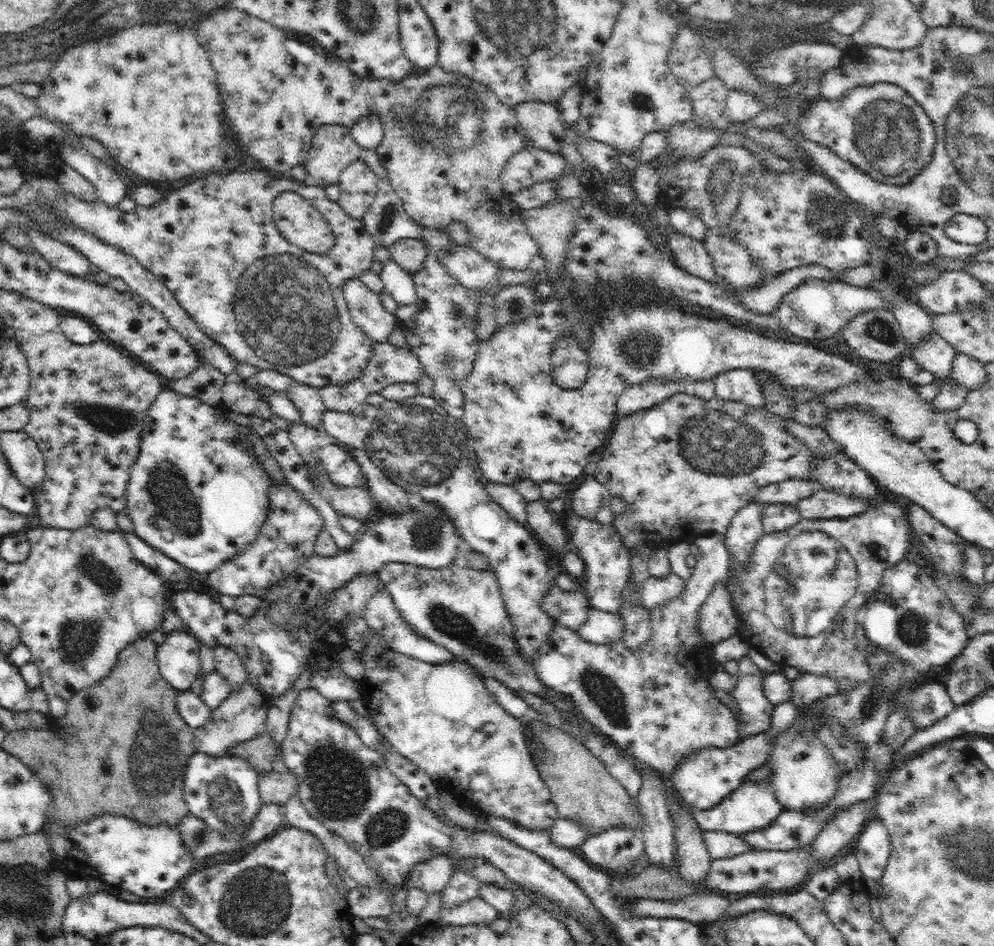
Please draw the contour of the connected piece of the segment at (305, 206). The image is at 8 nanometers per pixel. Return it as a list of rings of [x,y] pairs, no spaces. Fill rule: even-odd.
[[[294,191],[275,198],[273,216],[279,232],[296,248],[324,256],[334,246],[334,233],[308,199]]]

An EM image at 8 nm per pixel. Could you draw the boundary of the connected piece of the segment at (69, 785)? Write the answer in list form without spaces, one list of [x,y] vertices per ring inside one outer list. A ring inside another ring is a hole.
[[[148,636],[140,637],[119,652],[114,668],[99,684],[74,694],[66,715],[56,720],[58,738],[64,742],[58,750],[42,746],[40,730],[18,730],[5,734],[1,749],[38,773],[40,781],[50,787],[52,804],[44,829],[56,824],[67,829],[74,828],[76,824],[94,820],[100,815],[122,815],[152,826],[176,826],[189,814],[183,788],[188,762],[197,754],[195,730],[182,719],[177,707],[178,691],[161,675],[156,655],[157,644]]]

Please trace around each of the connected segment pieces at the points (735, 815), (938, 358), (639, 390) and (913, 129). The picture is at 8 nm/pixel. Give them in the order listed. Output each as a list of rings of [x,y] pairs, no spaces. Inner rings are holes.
[[[767,779],[757,782],[743,780],[734,792],[730,792],[724,800],[720,801],[718,806],[714,806],[710,810],[692,808],[696,823],[702,831],[723,831],[738,836],[766,828],[778,818],[779,814],[782,814],[782,811],[784,810],[780,806],[779,800],[776,800],[773,788],[767,784]]]
[[[935,331],[923,339],[916,348],[908,351],[908,355],[937,379],[949,379],[957,351]]]
[[[648,380],[644,384],[634,384],[624,390],[616,401],[616,422],[634,412],[648,410],[664,399],[676,393],[691,391],[688,382],[664,382],[663,380]]]
[[[889,82],[856,86],[841,98],[809,101],[797,129],[874,179],[899,185],[912,180],[930,162],[936,140],[927,112],[903,88]]]

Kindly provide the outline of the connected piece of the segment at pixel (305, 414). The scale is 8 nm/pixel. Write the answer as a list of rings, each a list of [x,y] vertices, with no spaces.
[[[294,382],[286,391],[286,395],[296,405],[306,425],[316,430],[322,429],[322,417],[327,408],[322,402],[318,388]]]

